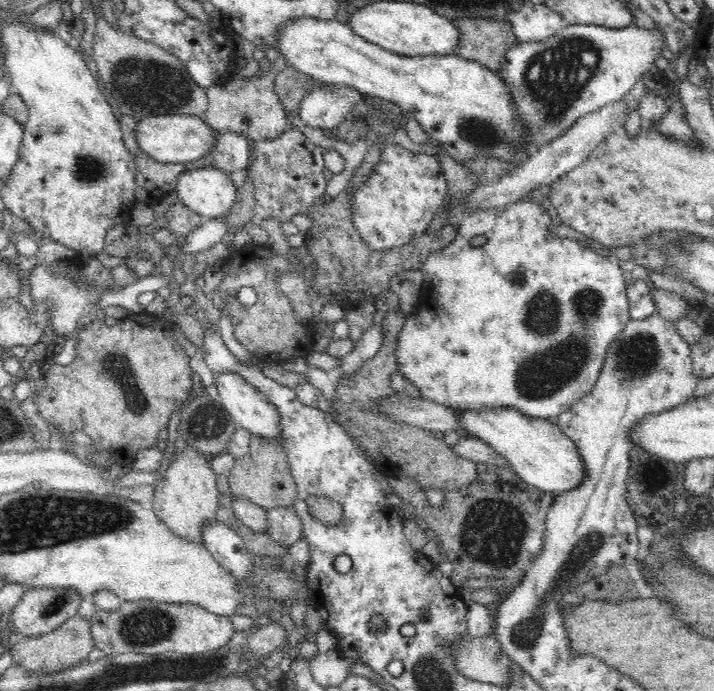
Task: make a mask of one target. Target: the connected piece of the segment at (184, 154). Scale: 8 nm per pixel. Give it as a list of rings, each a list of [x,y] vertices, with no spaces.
[[[188,114],[139,117],[135,127],[138,149],[160,163],[176,164],[202,160],[204,156],[213,154],[216,148],[216,135],[217,131],[210,128],[202,117]]]

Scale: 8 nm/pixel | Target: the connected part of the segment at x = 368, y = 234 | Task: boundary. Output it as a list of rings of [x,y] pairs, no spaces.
[[[394,143],[388,144],[371,175],[353,192],[354,226],[374,252],[404,246],[433,227],[432,220],[444,203],[447,188],[444,170],[437,158],[410,152]]]

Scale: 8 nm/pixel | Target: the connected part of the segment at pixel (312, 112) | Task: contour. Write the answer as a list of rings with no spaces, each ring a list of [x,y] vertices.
[[[332,85],[332,89],[326,91],[313,91],[308,93],[299,104],[299,116],[302,122],[310,128],[333,129],[340,124],[346,114],[358,105],[363,95],[354,88],[344,85]]]

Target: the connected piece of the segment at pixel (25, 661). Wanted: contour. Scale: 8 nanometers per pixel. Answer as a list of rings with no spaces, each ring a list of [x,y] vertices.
[[[79,615],[72,616],[64,621],[57,630],[42,636],[30,636],[28,638],[13,639],[10,645],[12,664],[27,668],[28,672],[58,672],[72,668],[81,661],[85,661],[88,654],[95,648],[92,639],[92,624],[90,620],[83,619]]]

